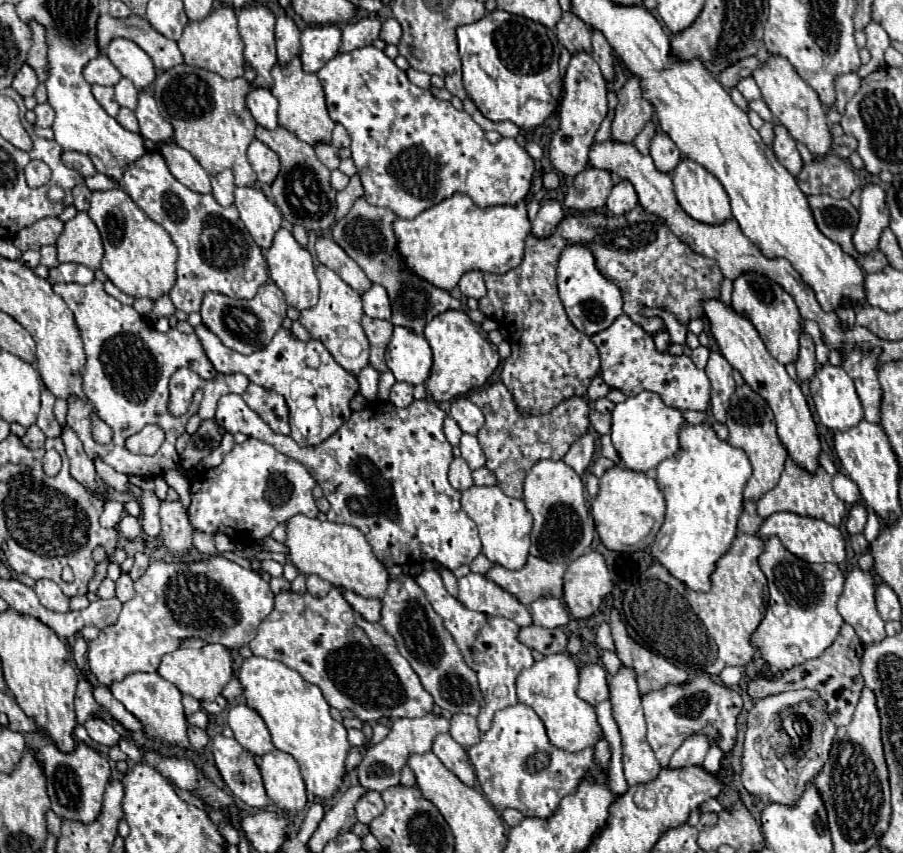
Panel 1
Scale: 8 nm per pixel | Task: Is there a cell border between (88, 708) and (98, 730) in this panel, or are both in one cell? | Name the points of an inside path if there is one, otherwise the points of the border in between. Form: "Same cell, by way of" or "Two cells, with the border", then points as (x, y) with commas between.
Two cells, with the border (84, 725), (87, 720), (98, 717), (98, 719), (104, 720), (109, 726), (112, 726), (118, 732), (120, 739)

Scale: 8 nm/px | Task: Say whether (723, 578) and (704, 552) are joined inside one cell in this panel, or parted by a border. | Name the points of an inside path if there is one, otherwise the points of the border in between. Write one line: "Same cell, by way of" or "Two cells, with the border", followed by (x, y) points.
Two cells, with the border (673, 576), (687, 586), (689, 590), (698, 593), (709, 592), (712, 586), (711, 576), (715, 573), (717, 562), (729, 551), (733, 540), (739, 532)

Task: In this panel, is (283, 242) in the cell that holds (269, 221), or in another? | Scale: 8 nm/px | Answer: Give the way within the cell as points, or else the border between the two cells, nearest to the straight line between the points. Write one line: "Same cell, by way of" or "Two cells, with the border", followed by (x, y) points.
Two cells, with the border (263, 252), (267, 251), (271, 247), (271, 244), (273, 243), (273, 238), (275, 237), (277, 230), (279, 230), (279, 228), (282, 228), (284, 225)

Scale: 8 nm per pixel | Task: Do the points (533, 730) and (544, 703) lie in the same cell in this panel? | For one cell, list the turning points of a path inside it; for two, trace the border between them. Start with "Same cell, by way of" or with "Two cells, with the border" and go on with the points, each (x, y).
Two cells, with the border (518, 703), (526, 704), (535, 710), (537, 716), (541, 717), (545, 725), (549, 740), (557, 748), (575, 753), (588, 747), (594, 747)

